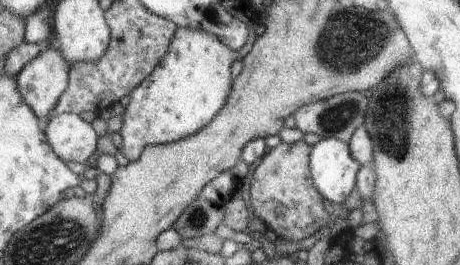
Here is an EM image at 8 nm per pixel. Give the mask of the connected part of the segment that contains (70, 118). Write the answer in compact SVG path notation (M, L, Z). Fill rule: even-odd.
M61 113L49 119L45 134L49 144L65 162L85 163L85 160L97 150L97 133L92 123L79 118L77 113Z

